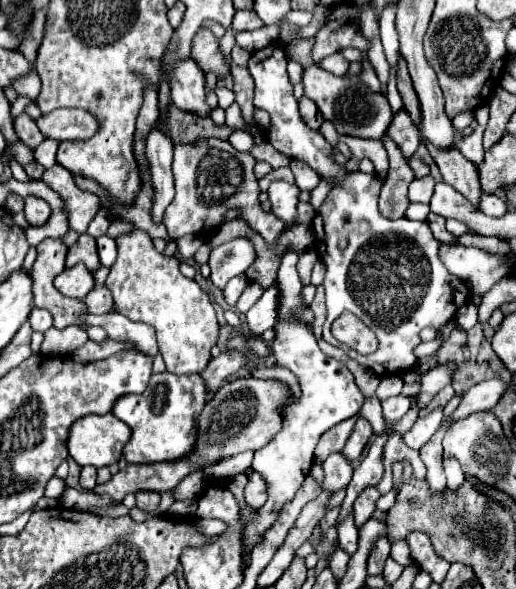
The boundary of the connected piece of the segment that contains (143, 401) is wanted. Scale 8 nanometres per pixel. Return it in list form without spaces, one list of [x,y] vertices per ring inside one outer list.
[[[170,372],[152,374],[146,392],[122,396],[114,404],[112,414],[132,428],[130,442],[124,446],[126,462],[150,464],[186,456],[194,446],[196,416],[202,412],[204,402],[206,402],[206,386],[198,374],[190,376],[176,376]]]

